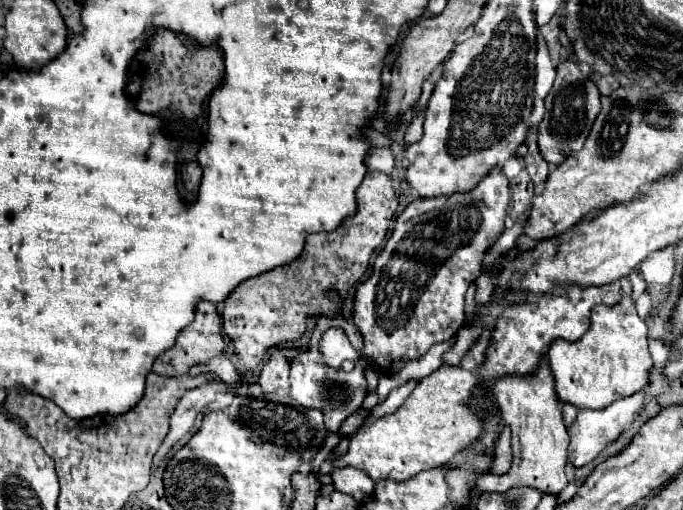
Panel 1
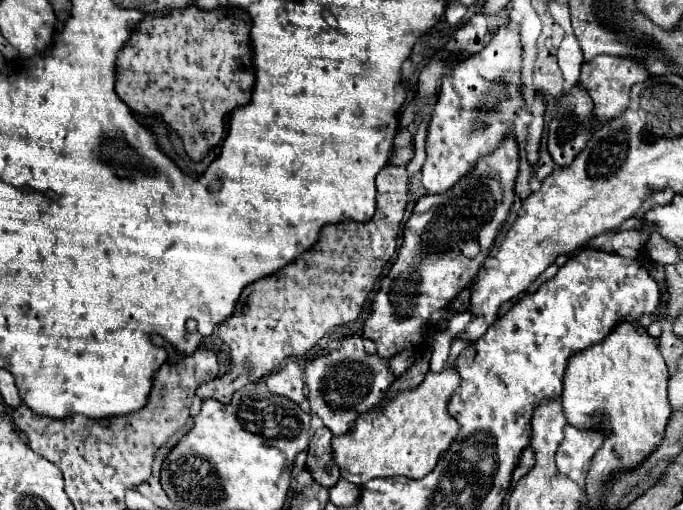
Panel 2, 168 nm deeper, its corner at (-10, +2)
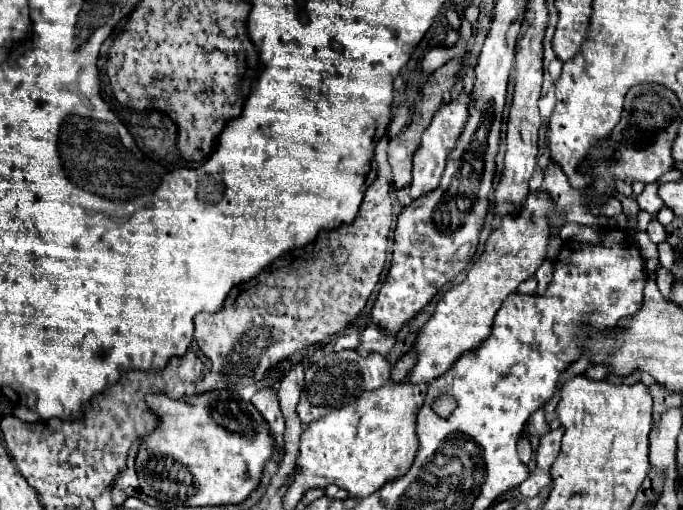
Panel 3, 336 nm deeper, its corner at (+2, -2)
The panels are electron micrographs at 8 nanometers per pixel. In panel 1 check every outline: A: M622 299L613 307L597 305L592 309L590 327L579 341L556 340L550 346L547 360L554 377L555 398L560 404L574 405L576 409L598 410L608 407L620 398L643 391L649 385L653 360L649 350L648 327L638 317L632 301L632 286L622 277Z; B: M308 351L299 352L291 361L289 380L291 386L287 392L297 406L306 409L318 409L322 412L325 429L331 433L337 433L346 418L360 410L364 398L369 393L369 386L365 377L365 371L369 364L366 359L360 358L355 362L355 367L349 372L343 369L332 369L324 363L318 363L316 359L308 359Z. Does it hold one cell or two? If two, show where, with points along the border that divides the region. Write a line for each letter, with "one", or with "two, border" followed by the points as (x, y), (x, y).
A: one
B: one

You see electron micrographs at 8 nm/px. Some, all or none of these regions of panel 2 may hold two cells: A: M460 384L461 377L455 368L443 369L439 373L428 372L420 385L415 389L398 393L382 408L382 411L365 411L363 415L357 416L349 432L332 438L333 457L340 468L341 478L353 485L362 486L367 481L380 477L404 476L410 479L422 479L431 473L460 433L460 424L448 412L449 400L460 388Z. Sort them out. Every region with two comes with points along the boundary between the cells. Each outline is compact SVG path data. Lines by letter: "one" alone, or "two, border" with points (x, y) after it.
A: one

